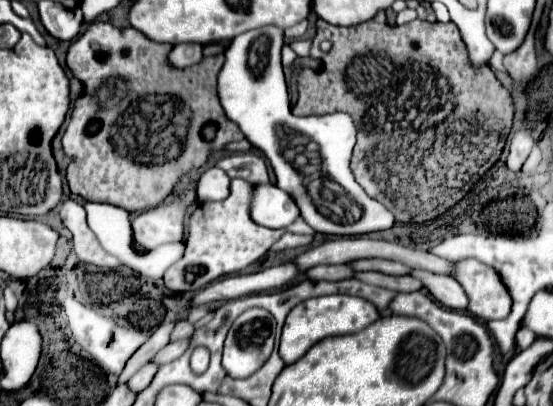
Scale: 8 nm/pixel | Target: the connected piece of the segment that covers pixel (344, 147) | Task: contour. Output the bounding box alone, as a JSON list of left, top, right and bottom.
[219,26,393,236]

